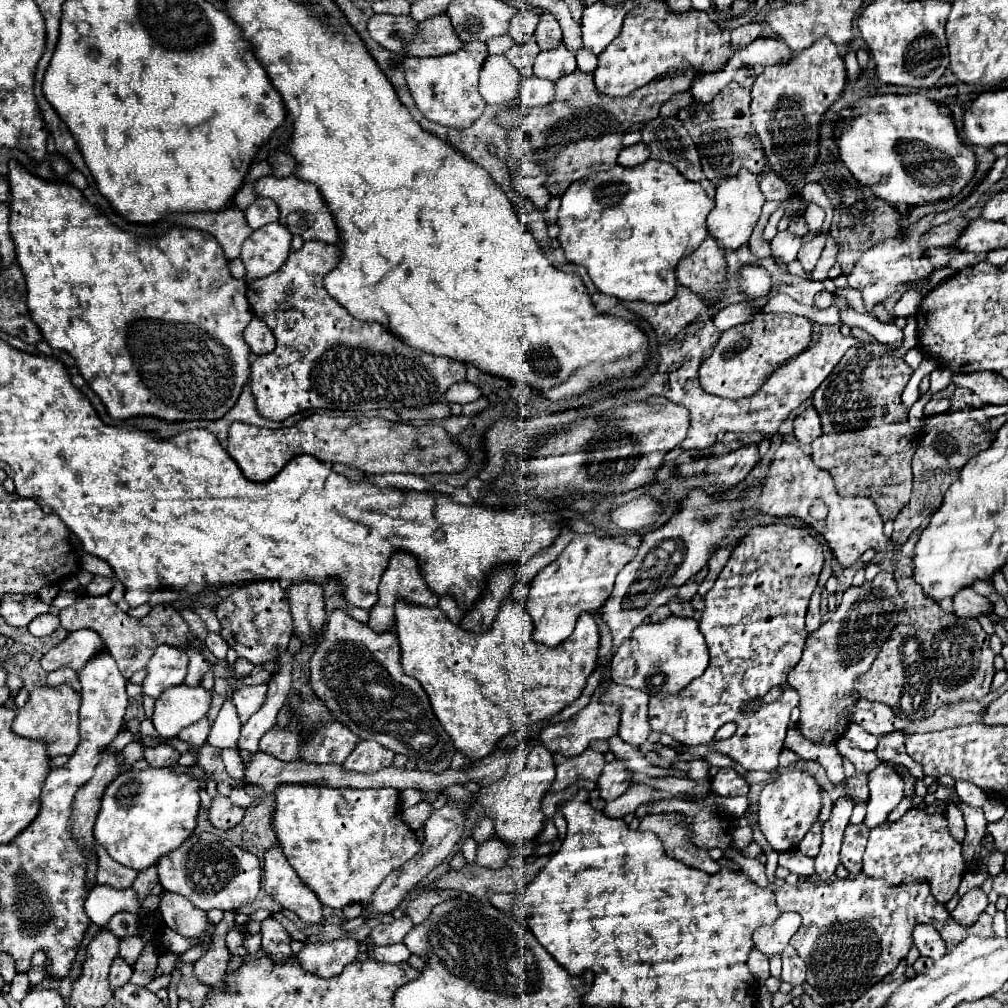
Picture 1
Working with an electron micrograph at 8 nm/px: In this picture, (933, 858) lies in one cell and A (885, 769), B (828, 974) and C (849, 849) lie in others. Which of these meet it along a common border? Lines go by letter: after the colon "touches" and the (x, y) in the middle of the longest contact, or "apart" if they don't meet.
A: touches (878, 824)
B: touches (899, 884)
C: touches (864, 851)

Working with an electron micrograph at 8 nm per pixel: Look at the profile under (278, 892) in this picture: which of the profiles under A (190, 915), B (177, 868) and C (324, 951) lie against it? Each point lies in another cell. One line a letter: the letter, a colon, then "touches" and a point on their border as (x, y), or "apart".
A: apart
B: touches (261, 875)
C: apart

